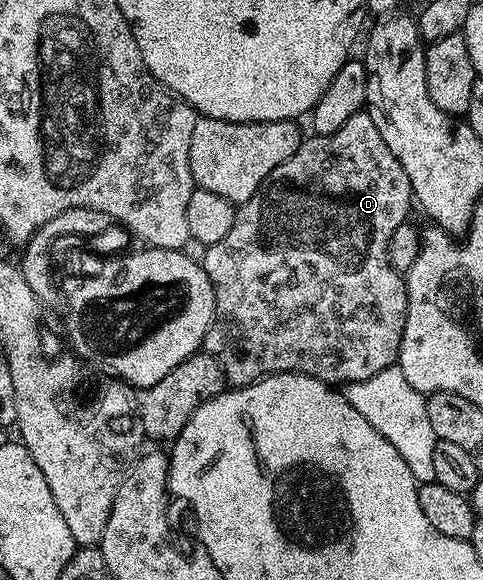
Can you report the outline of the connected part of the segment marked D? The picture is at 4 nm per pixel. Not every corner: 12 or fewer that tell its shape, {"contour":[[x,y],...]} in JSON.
{"contour":[[368,112],[201,262],[231,387],[395,365],[414,189]]}

